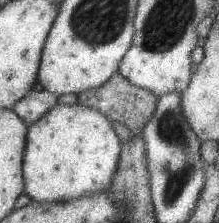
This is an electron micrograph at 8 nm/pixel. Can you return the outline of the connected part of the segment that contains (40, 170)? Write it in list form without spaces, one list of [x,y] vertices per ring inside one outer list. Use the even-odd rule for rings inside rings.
[[[56,104],[51,109],[43,112],[33,123],[27,126],[25,134],[21,171],[23,178],[23,194],[36,202],[64,202],[92,190],[104,191],[109,186],[111,174],[115,171],[120,152],[120,141],[112,129],[111,120],[96,109],[73,104]]]

